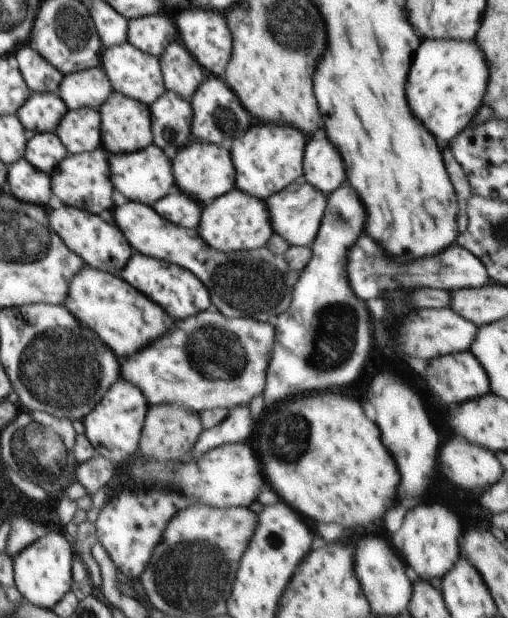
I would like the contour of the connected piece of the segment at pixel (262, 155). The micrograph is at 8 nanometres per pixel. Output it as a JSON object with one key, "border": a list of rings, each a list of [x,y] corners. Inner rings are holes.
{"border":[[[257,124],[231,144],[231,160],[235,166],[235,189],[265,200],[304,176],[305,138],[299,130],[283,124]]]}

